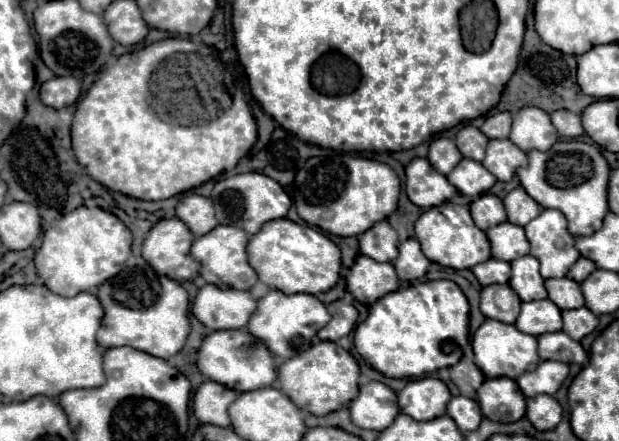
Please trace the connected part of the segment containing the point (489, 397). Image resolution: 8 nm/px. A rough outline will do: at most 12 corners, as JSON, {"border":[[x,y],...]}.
{"border":[[488,378],[478,388],[482,414],[516,422],[526,398],[514,380]]}

